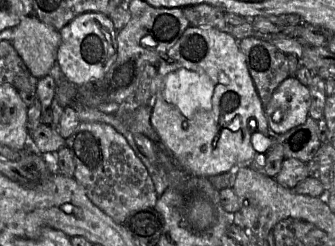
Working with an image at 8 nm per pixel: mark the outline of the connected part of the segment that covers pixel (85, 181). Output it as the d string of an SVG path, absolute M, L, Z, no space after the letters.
M81 122L65 141L74 157L75 180L85 190L91 202L116 223L125 223L128 216L139 209L155 208L159 196L148 170L126 138L115 128L106 123Z

